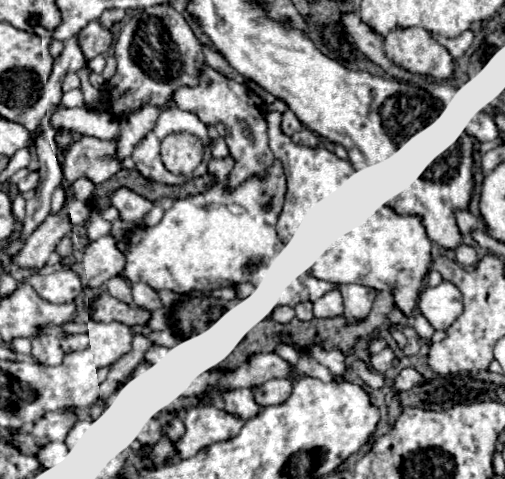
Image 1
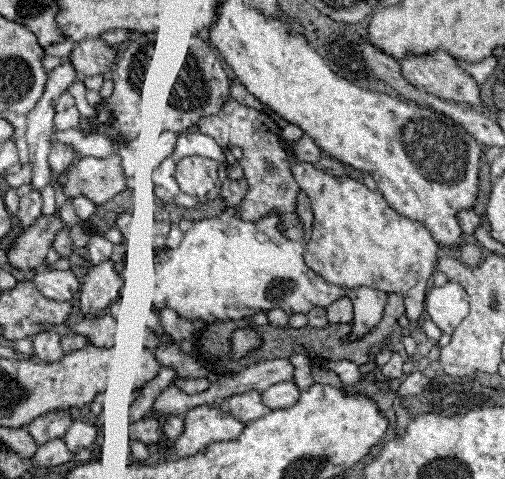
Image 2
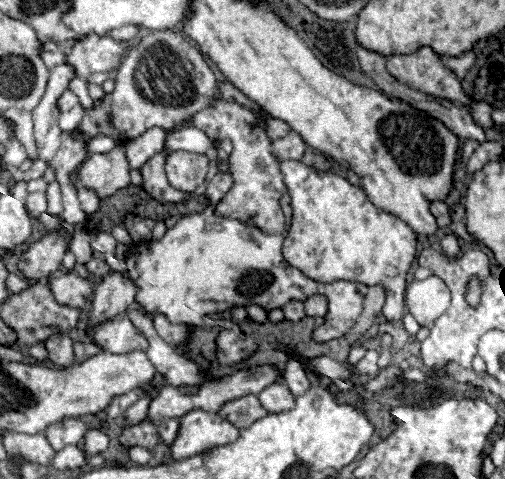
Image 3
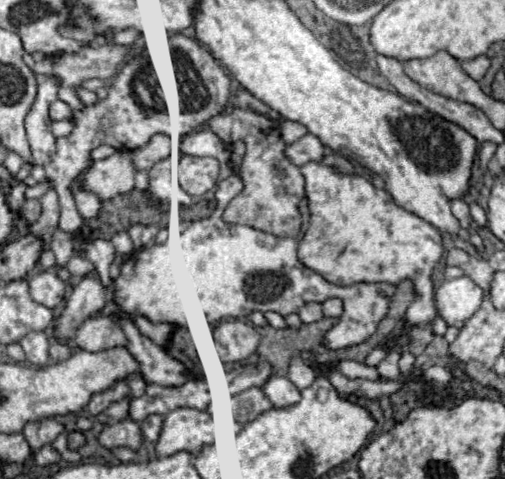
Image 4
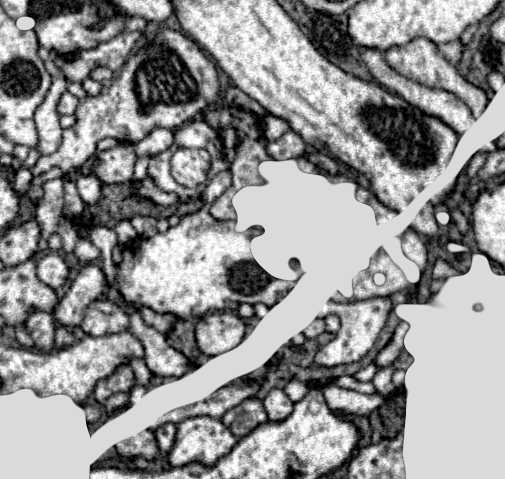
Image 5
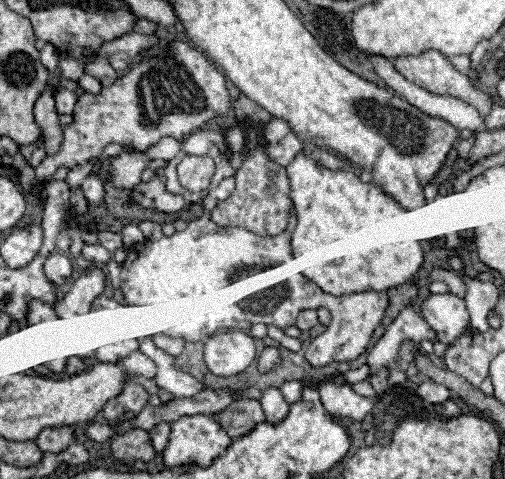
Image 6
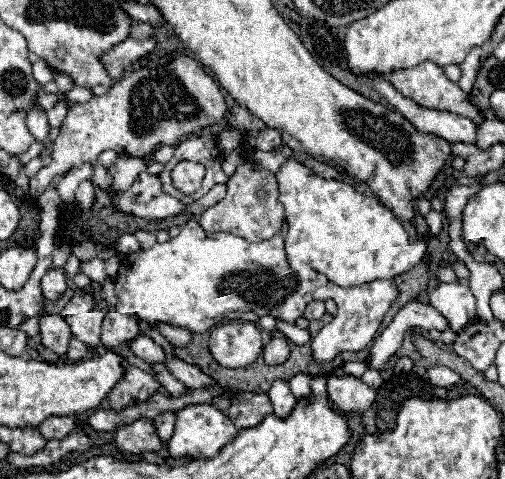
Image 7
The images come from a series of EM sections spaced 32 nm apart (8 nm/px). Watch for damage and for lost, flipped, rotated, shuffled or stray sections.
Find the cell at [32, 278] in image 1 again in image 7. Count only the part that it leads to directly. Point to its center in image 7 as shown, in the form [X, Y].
[54, 283]

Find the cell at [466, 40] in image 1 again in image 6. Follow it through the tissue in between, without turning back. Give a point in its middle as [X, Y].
[463, 64]

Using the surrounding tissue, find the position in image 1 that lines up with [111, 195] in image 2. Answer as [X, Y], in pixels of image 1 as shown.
[111, 174]

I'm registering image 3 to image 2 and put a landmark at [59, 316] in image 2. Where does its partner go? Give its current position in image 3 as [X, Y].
[71, 322]

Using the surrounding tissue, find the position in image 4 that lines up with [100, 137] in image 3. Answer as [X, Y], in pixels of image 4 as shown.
[98, 144]

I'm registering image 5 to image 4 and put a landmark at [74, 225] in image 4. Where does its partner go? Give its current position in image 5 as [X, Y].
[76, 211]

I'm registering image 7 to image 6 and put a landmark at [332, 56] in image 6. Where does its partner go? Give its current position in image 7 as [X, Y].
[327, 71]

